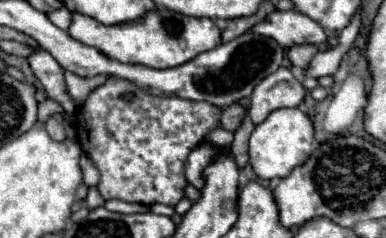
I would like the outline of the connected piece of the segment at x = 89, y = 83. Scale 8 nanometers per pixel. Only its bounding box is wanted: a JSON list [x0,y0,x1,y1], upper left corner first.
[64,71,108,103]

